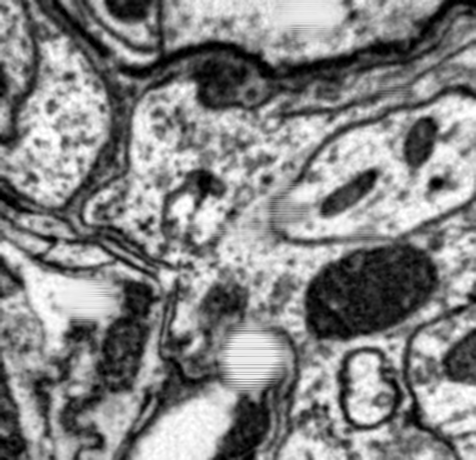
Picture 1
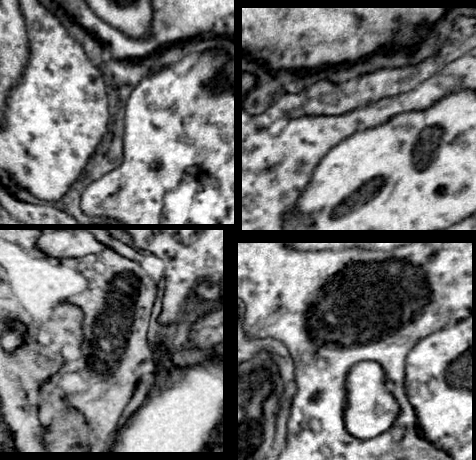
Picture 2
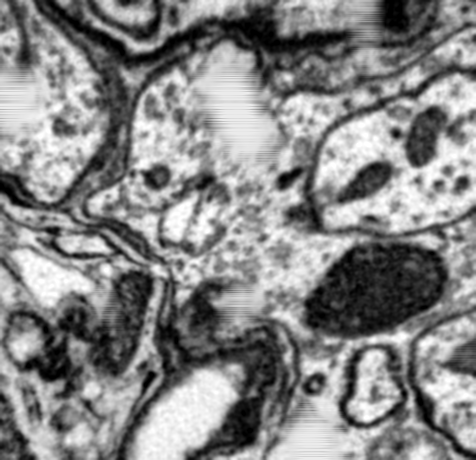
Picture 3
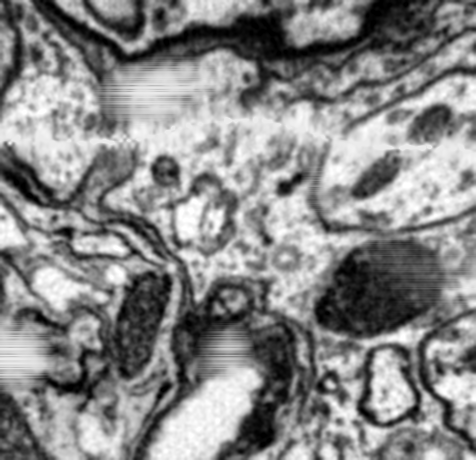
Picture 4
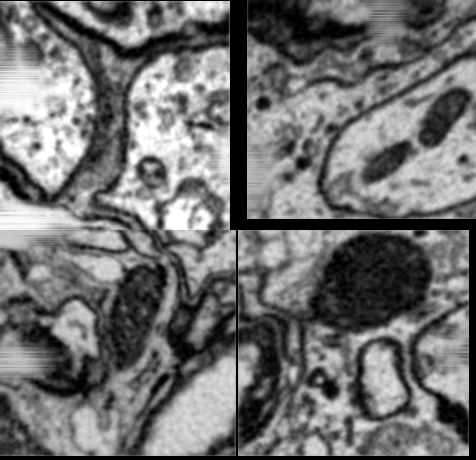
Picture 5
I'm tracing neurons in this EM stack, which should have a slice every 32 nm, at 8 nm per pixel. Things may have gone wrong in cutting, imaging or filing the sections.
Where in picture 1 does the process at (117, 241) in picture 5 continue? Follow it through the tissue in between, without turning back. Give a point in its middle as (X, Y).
(63, 256)

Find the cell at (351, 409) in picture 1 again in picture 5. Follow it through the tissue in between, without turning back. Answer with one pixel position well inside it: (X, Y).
(381, 392)

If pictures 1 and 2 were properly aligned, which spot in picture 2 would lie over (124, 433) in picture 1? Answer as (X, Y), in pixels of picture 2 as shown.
(109, 425)

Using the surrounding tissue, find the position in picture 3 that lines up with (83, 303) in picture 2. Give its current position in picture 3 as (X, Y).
(91, 302)

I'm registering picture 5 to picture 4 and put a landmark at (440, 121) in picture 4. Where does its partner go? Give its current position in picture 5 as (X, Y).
(454, 109)

